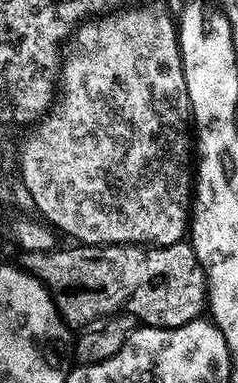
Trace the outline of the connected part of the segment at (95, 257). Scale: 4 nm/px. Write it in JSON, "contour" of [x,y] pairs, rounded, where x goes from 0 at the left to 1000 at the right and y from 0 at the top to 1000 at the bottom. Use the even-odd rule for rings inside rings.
{"contour":[[[798,629],[731,632],[706,642],[538,637],[525,642],[357,642],[298,637],[286,653],[109,658],[92,666],[92,702],[176,731],[231,781],[231,799],[303,854],[345,856],[366,843],[496,820],[555,820],[605,851],[756,851],[794,846],[874,807],[870,708],[828,679]]]}

